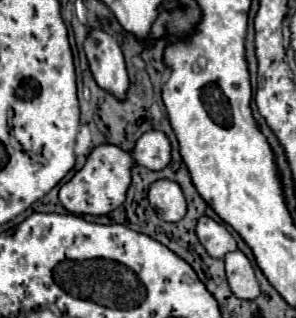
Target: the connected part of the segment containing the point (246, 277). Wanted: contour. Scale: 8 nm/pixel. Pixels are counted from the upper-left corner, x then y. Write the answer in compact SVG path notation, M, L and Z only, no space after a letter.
M240 250L226 254L224 264L226 264L228 286L234 296L238 296L242 300L254 300L260 296L260 284L254 276L254 268Z

